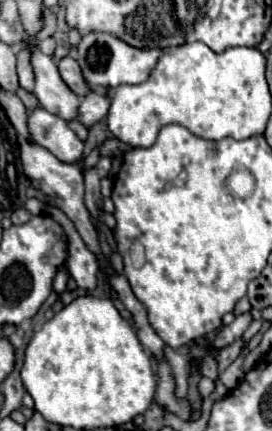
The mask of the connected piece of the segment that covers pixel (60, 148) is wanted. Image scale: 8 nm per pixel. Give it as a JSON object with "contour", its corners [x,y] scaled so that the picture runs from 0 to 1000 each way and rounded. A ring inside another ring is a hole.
{"contour":[[[136,251],[107,269],[107,306],[121,325],[180,348],[210,371],[239,381],[283,381],[305,362],[305,329],[217,269]]]}

